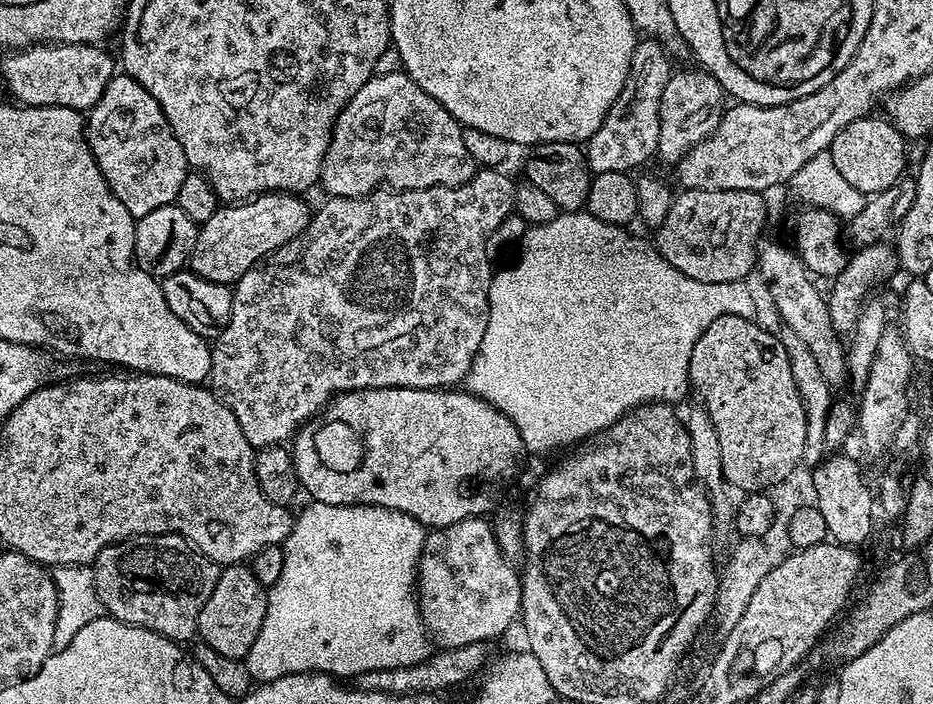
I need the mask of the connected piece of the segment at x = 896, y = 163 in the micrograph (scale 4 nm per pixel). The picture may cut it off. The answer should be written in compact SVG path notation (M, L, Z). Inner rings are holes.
M869 114L842 126L834 138L830 149L834 166L842 173L842 178L854 186L854 190L865 194L881 192L893 188L905 175L904 163L908 152L904 149L906 138L887 119L879 120L876 114Z

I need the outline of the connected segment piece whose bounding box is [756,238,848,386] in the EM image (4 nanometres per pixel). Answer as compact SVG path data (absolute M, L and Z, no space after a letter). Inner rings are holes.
M761 239L756 246L757 273L768 282L770 298L782 318L782 324L792 330L808 348L808 354L818 364L828 385L837 386L848 376L846 344L841 333L836 332L829 314L828 301L820 292L811 273L801 262L800 256L776 242Z

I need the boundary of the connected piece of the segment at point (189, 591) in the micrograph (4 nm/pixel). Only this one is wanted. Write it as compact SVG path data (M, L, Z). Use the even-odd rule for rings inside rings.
M174 535L133 536L130 540L120 540L101 550L94 561L96 589L100 591L100 603L107 615L136 628L148 628L177 642L185 642L197 635L198 614L218 582L220 570L221 565L206 559L183 536Z

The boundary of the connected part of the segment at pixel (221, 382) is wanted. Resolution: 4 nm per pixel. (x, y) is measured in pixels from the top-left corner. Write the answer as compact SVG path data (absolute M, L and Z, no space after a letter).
M485 168L477 171L475 176L459 184L453 188L446 186L438 186L437 188L419 188L418 190L377 190L370 193L369 196L334 196L325 199L325 204L320 209L311 213L308 221L307 230L300 235L299 240L291 240L286 242L280 248L277 248L271 256L267 257L263 262L254 265L250 270L246 270L246 274L242 274L242 278L237 280L232 288L232 313L230 314L230 322L222 329L219 336L215 337L212 349L212 371L210 373L210 388L215 392L225 406L232 411L234 418L238 418L238 426L242 426L242 434L246 434L246 438L251 442L253 449L271 448L273 446L283 445L285 442L291 441L296 435L301 424L312 419L327 405L328 401L333 399L337 394L342 392L353 392L354 390L362 390L363 388L435 388L437 390L448 390L467 377L468 371L472 368L474 358L478 354L478 346L482 346L482 334L486 334L486 322L488 321L488 291L490 290L490 282L492 281L493 269L488 269L488 260L484 257L484 247L487 246L488 240L493 239L493 232L499 228L499 224L514 212L516 202L516 184L508 176L503 176L503 171L494 168Z

